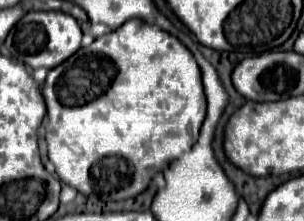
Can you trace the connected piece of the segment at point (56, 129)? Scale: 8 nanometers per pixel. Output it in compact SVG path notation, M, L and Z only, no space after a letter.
M137 18L95 38L91 46L79 48L71 58L49 70L41 92L49 114L45 126L47 156L59 180L85 196L97 194L105 202L141 194L167 162L185 154L197 142L207 106L193 54L175 36Z

